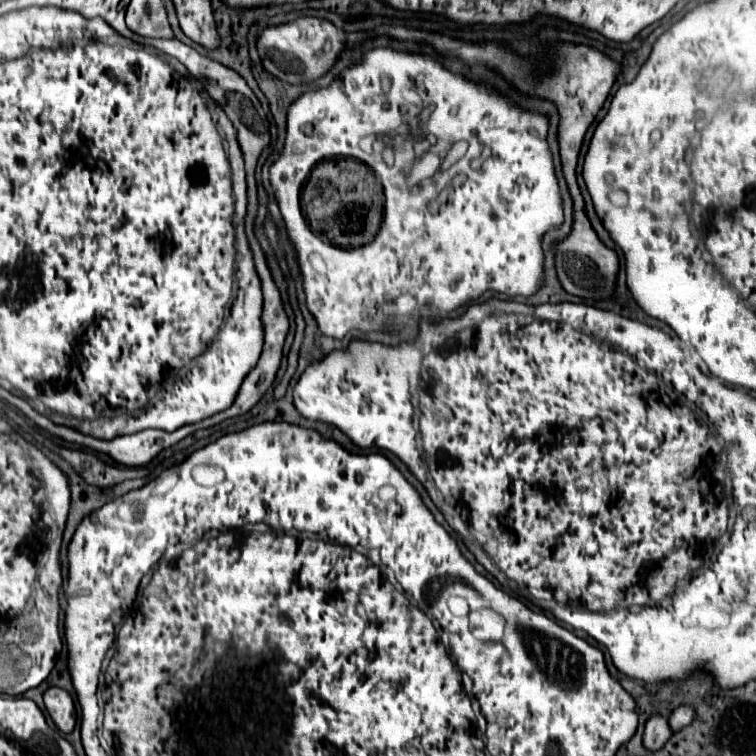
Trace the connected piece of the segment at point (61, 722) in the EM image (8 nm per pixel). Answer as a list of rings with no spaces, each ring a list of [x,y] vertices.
[[[49,688],[43,694],[43,700],[45,700],[45,708],[47,708],[51,720],[57,724],[57,728],[65,734],[71,732],[75,728],[75,718],[77,718],[71,694],[63,688]]]

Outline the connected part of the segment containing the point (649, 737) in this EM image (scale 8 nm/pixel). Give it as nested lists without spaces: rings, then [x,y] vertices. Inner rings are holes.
[[[653,714],[645,724],[643,744],[649,750],[659,750],[669,740],[669,734],[673,734],[673,730],[669,726],[669,720],[665,716],[661,716],[661,714]]]

